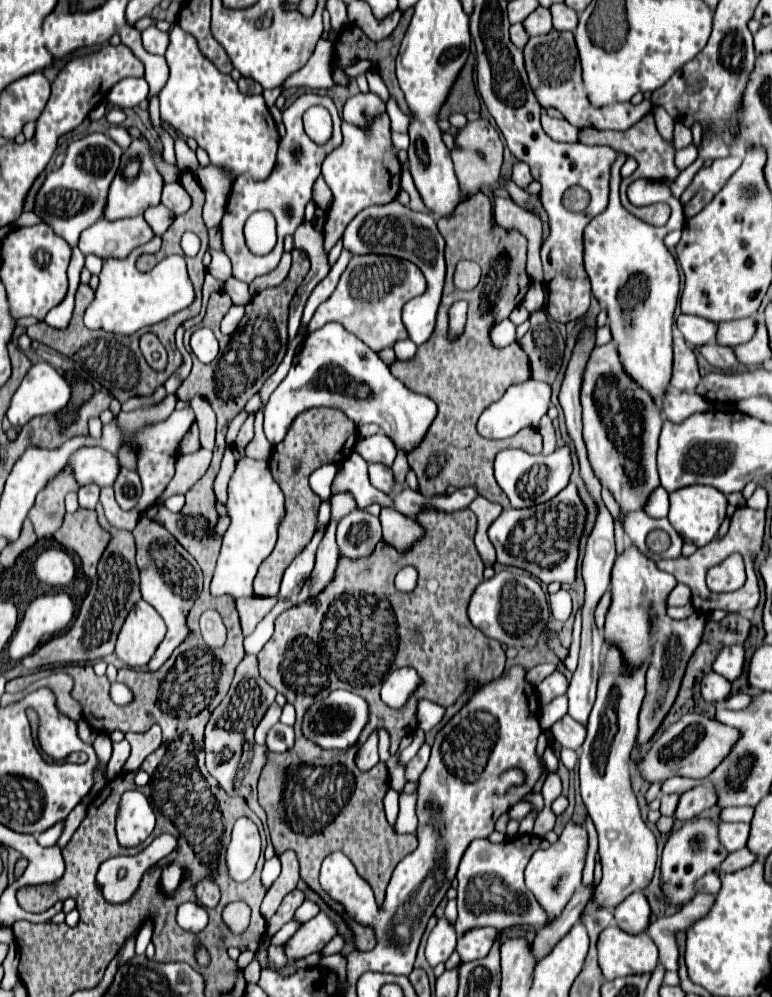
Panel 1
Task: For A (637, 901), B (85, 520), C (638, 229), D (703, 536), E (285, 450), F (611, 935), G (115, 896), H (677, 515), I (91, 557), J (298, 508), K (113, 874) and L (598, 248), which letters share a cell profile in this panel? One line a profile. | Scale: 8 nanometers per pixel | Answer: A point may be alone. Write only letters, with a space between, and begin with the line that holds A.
A
B I
C L
D H
E J
F
G K

